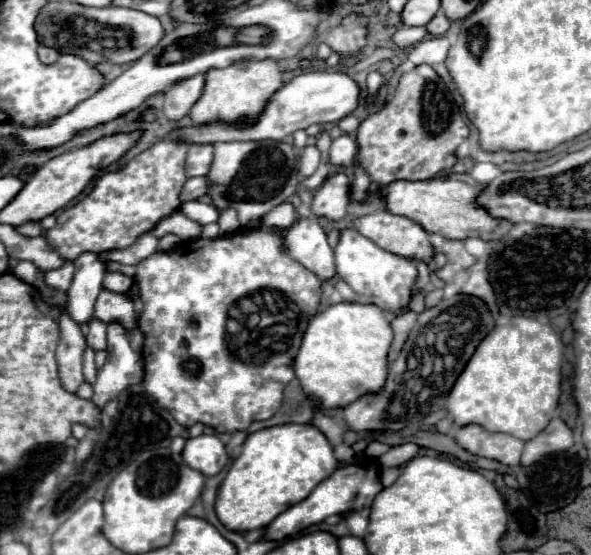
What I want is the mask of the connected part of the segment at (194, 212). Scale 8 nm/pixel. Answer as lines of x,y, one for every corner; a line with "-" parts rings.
186,201
180,205
180,213
184,213
188,219
198,221
200,225
214,223
218,219
218,211
214,205
204,205
200,201

